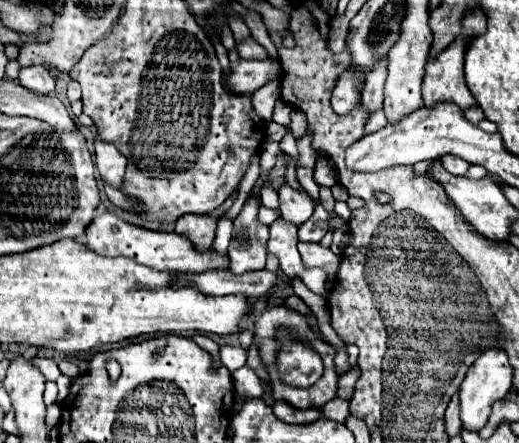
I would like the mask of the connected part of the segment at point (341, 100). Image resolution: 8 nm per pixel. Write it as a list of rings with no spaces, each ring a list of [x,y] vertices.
[[[346,71],[342,73],[342,77],[338,79],[334,91],[332,91],[332,107],[336,113],[346,113],[352,111],[358,101],[358,81],[360,81],[360,73],[358,71]]]

